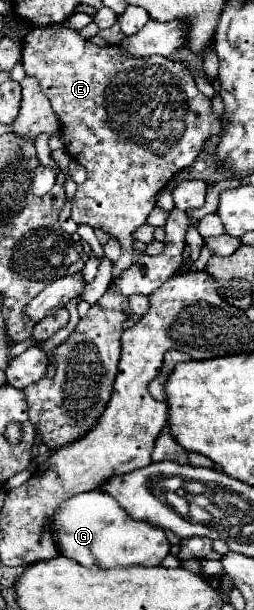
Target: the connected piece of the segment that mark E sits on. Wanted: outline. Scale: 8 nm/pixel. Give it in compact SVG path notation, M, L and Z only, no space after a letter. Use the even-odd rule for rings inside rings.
M57 26L31 30L23 42L21 62L25 74L39 82L41 92L59 116L65 150L87 170L87 180L77 186L73 196L73 220L101 228L121 242L123 254L113 268L113 276L119 276L133 264L133 230L145 224L149 212L155 208L157 192L171 176L197 158L209 136L219 134L219 116L213 116L211 100L199 92L193 76L179 62L165 56L127 58L117 46L99 48L73 30Z

